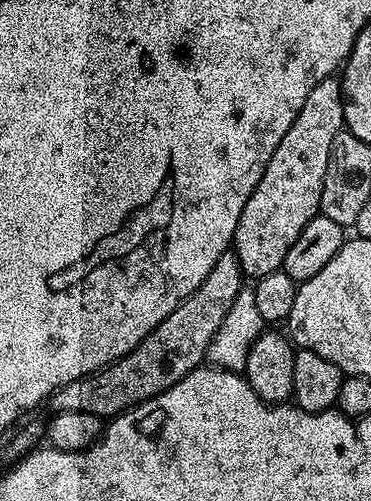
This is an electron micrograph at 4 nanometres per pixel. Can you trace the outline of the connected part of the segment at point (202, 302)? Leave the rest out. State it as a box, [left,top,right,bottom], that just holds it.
[49,254,245,418]

